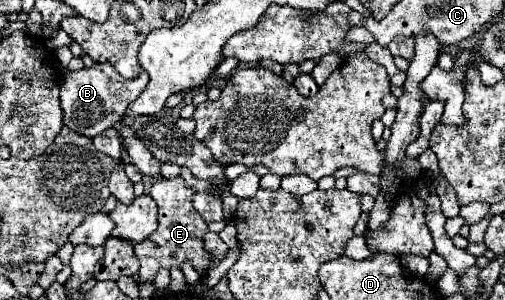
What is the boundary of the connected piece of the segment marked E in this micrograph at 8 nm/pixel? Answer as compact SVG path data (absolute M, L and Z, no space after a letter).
M180 176L160 178L150 188L150 196L158 204L160 224L158 224L158 230L150 238L146 238L134 246L134 254L140 260L140 272L138 272L140 284L152 280L154 274L158 272L158 268L168 268L168 270L172 266L180 268L182 262L186 262L186 260L190 260L196 270L198 270L198 266L206 266L206 250L202 246L202 238L208 232L208 226L206 226L204 218L194 210L192 194L194 194L194 190L188 188Z

